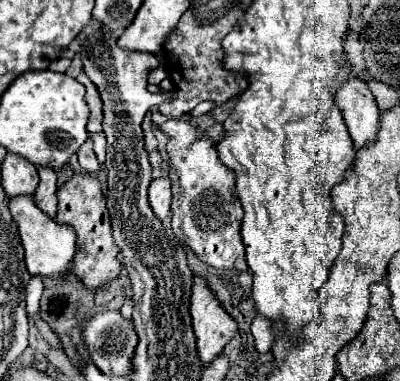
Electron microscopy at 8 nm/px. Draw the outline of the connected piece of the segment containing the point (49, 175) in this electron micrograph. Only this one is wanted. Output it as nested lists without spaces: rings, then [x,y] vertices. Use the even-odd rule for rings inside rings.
[[[38,167],[38,175],[40,175],[40,183],[38,189],[34,193],[34,203],[48,215],[54,217],[56,215],[56,173],[48,167]]]

